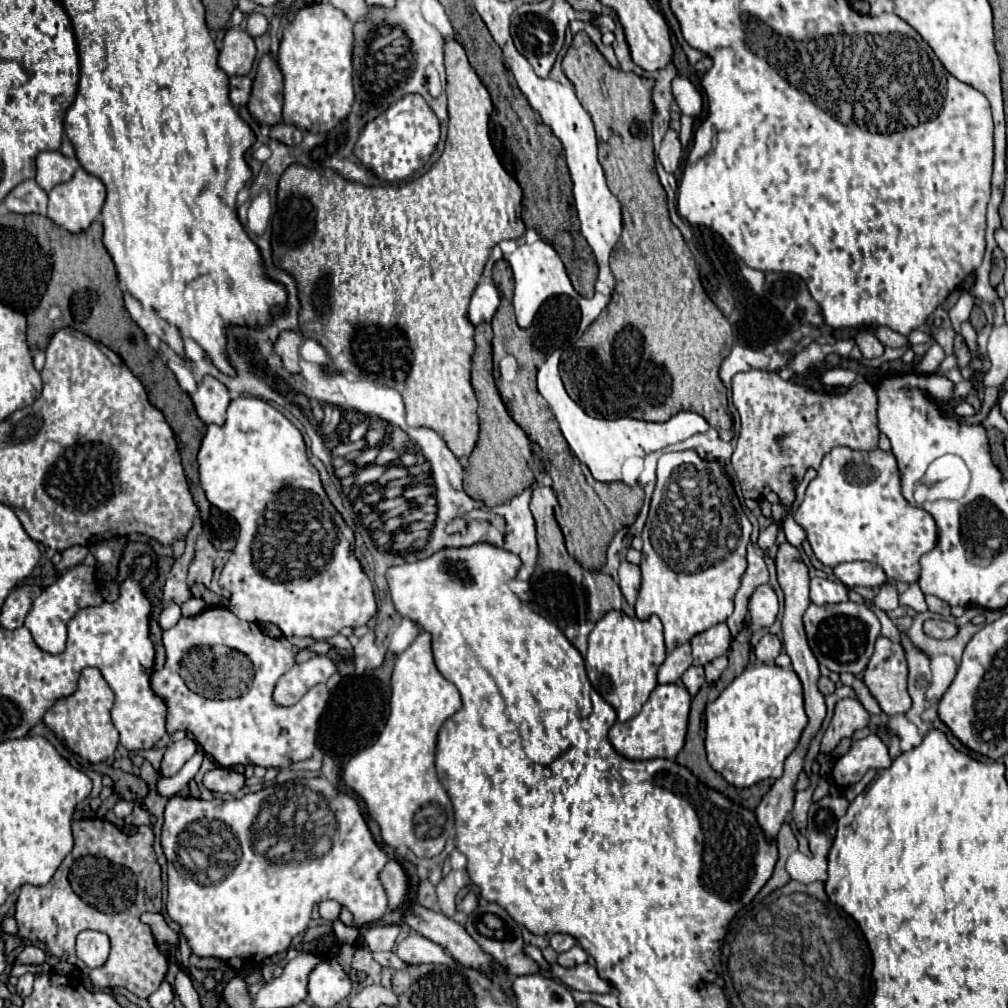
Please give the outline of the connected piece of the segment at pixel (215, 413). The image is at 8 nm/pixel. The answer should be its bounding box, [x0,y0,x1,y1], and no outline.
[191,375,231,425]

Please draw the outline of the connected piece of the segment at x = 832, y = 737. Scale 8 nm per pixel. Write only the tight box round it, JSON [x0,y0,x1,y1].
[821,699,869,753]

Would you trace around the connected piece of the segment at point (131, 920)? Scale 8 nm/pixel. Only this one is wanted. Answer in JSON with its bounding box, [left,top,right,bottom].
[15,819,169,999]

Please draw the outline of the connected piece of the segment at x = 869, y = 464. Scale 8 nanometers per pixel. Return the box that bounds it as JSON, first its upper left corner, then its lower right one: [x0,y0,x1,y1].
[795,447,937,583]

